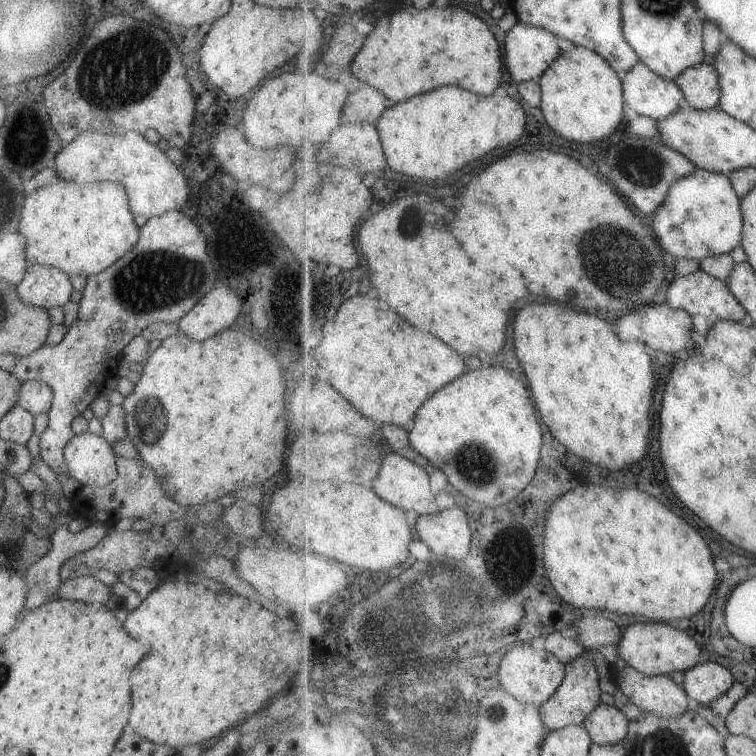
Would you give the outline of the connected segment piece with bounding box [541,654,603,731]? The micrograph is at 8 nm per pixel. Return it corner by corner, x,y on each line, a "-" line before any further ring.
582,654
574,662
565,665
567,674
562,686
549,701
541,705
542,718
552,731
572,726
572,724
583,724
603,702
600,674
594,659

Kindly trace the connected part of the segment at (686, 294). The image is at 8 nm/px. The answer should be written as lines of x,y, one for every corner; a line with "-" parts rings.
696,270
686,276
679,276
674,282
674,286
670,286
670,302
668,303
674,308
688,310
694,317
695,330
704,337
708,336
708,332
718,322
722,320
743,321
748,316
749,310
742,304
734,291
730,288
728,281
716,278
714,275
708,274
705,270

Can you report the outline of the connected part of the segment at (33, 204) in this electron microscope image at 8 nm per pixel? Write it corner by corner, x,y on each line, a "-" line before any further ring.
58,180
52,186
40,188
36,194
26,196
20,232
26,238
26,260
30,264
41,264
56,267
69,275
80,275
88,278
112,266
122,258
130,248
136,246
140,234
134,222
134,215
128,206
126,188
119,182
100,181
94,183
74,184

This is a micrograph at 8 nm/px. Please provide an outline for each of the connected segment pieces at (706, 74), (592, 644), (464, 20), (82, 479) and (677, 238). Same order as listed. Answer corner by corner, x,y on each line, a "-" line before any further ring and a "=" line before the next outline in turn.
704,62
684,70
675,80
686,93
687,104
697,109
719,108
722,82
716,65
=
594,615
584,616
574,624
578,631
578,640
588,650
595,650
597,647
616,645
624,640
626,628
618,626
614,620
=
434,5
426,10
408,6
394,12
392,16
384,16
378,24
378,30
367,36
364,48
358,52
354,60
354,74
366,84
384,90
386,96
396,100
396,103
406,102
418,94
434,92
448,84
462,86
470,92
492,96
502,86
506,69
502,44
492,32
492,28
480,16
458,5
448,5
446,10
444,7
436,8
=
76,434
63,451
69,476
82,486
106,486
117,477
117,456
103,436
=
700,169
672,186
665,204
656,212
654,231
662,246
675,257
702,261
710,256
732,253
745,238
742,202
729,175

